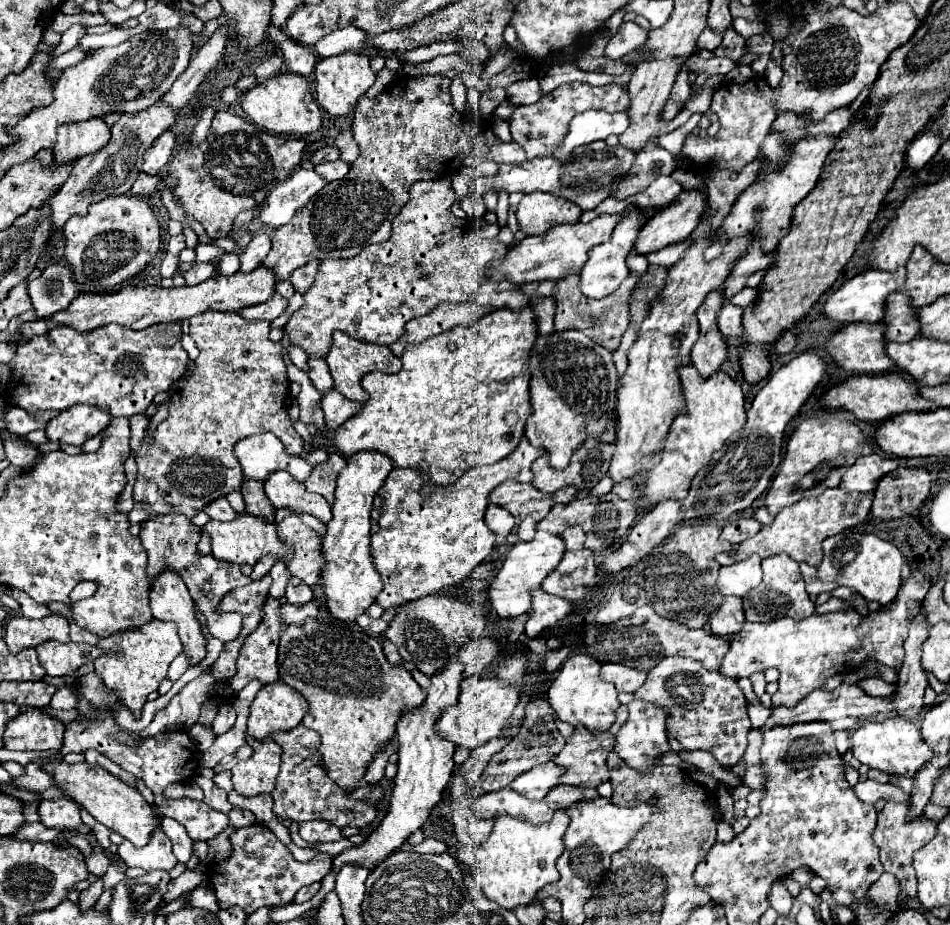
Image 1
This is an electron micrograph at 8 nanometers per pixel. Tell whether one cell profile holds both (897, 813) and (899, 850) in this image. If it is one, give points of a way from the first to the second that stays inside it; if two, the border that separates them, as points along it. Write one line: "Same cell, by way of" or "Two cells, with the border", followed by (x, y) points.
Same cell, by way of (897, 832)

